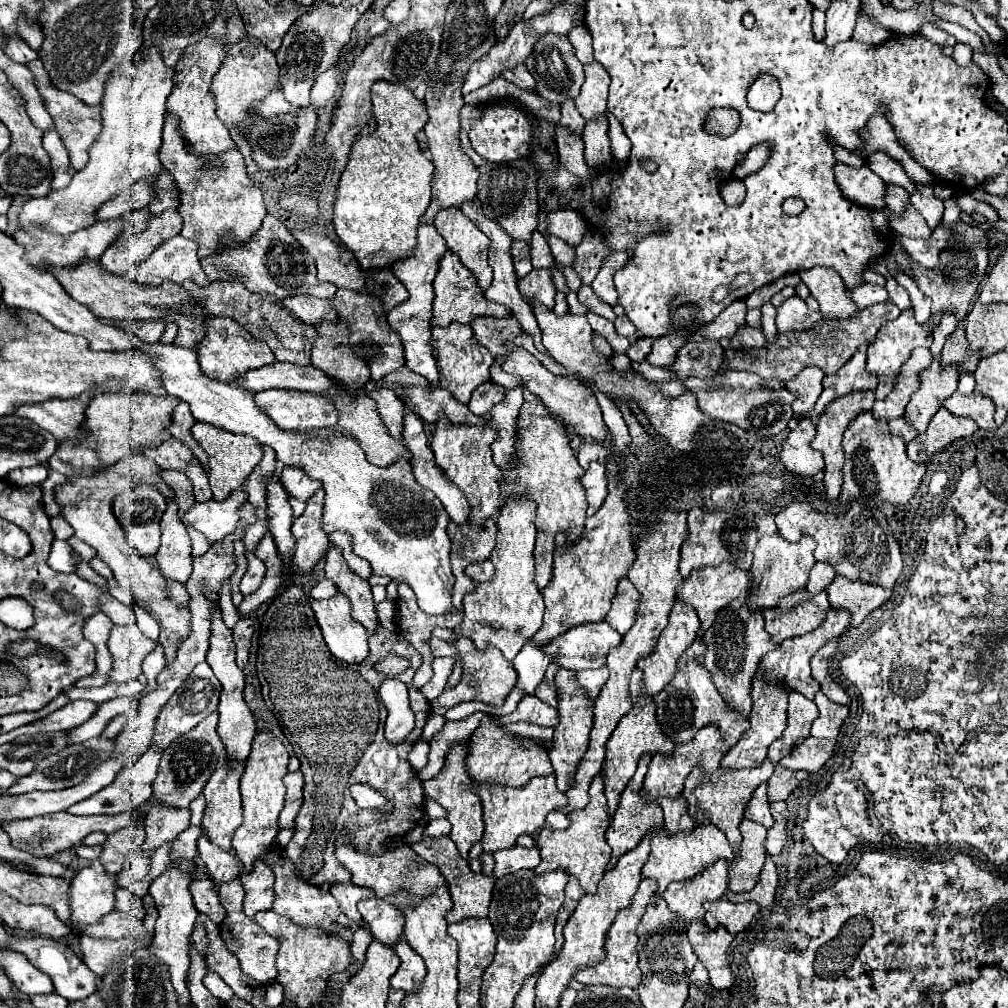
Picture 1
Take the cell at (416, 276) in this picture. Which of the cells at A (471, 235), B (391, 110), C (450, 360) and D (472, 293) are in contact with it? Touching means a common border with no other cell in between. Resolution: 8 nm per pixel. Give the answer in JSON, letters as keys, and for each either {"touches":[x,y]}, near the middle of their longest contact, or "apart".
{"A":{"touches":[440,235]},"B":{"touches":[413,248]},"C":{"touches":[434,357]},"D":{"touches":[434,288]}}

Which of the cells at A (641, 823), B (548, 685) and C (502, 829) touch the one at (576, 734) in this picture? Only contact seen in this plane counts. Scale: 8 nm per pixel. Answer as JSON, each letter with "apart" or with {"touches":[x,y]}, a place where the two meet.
{"A":"apart","B":{"touches":[555,688]},"C":{"touches":[556,785]}}

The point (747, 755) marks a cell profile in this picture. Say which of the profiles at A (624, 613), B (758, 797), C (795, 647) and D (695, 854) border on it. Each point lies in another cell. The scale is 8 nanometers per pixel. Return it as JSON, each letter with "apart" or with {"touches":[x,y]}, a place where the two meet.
{"A":"apart","B":"apart","C":{"touches":[773,680]},"D":"apart"}

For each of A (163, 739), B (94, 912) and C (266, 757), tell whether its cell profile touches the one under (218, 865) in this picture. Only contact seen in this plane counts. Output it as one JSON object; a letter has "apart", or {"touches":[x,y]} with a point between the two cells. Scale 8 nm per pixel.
{"A":"apart","B":"apart","C":{"touches":[238,858]}}

